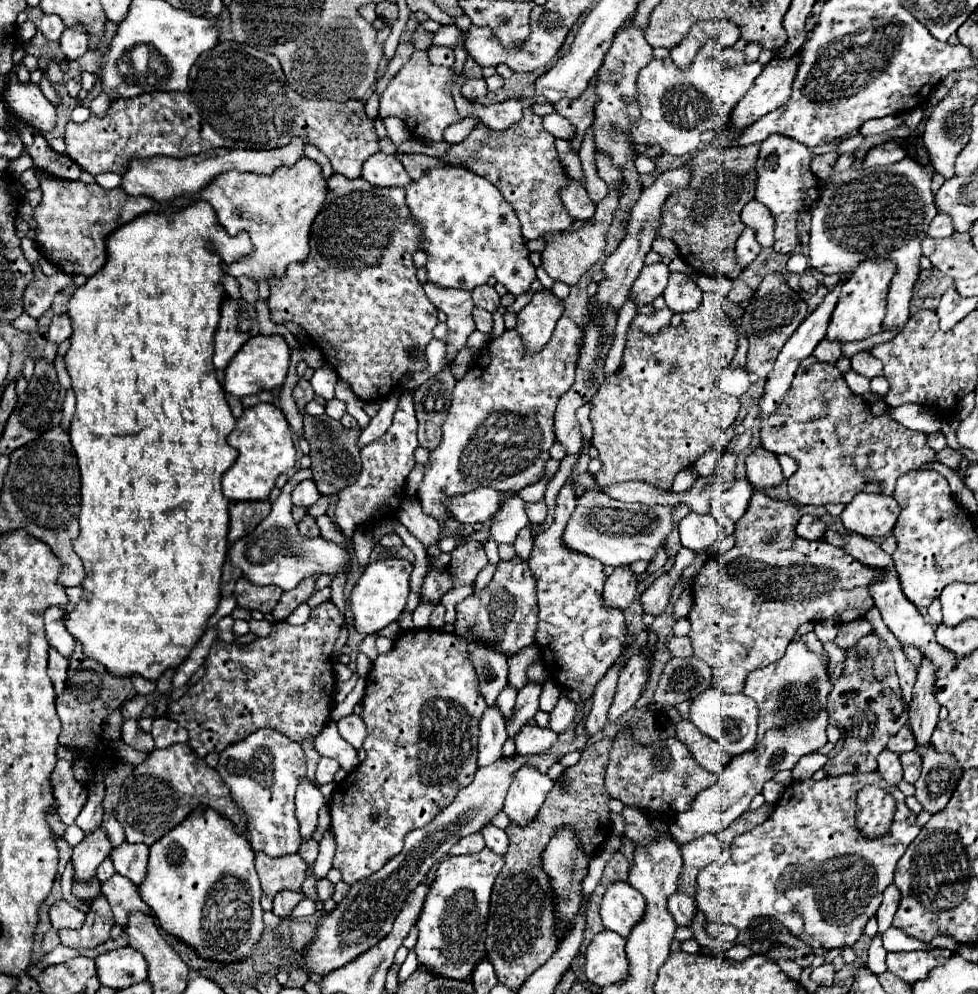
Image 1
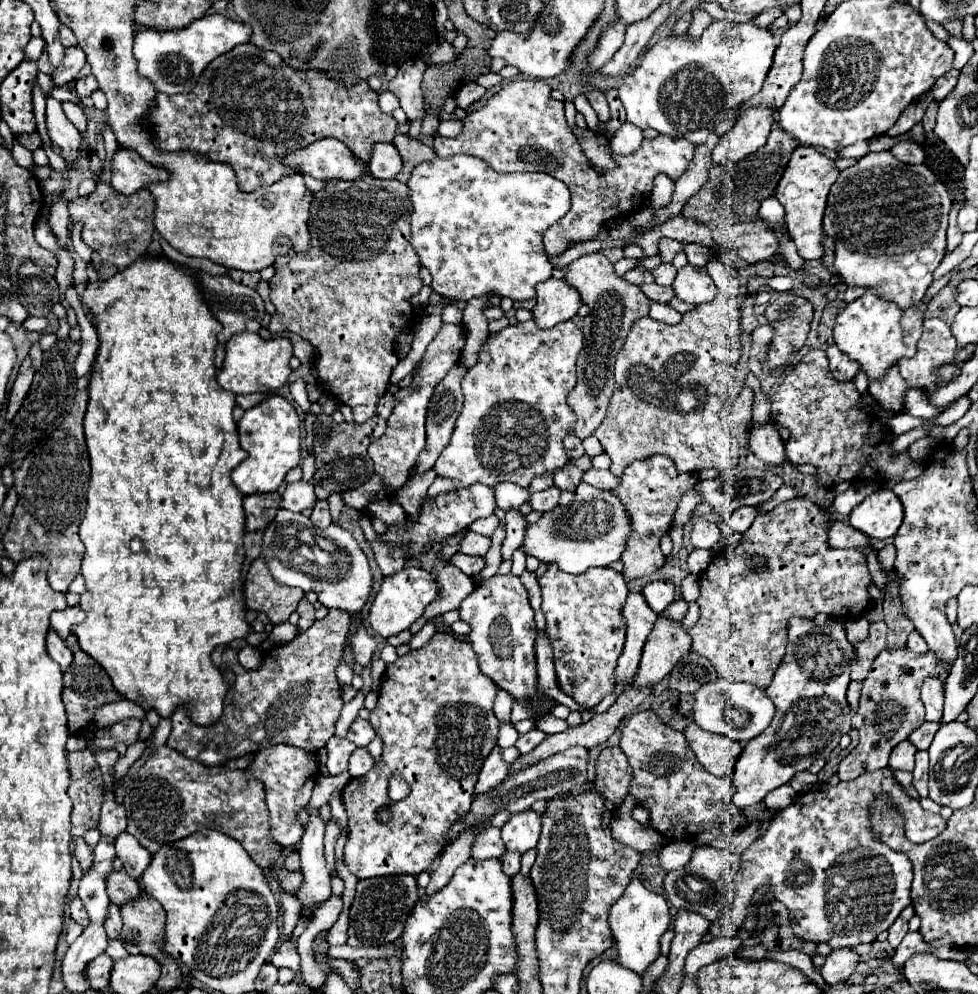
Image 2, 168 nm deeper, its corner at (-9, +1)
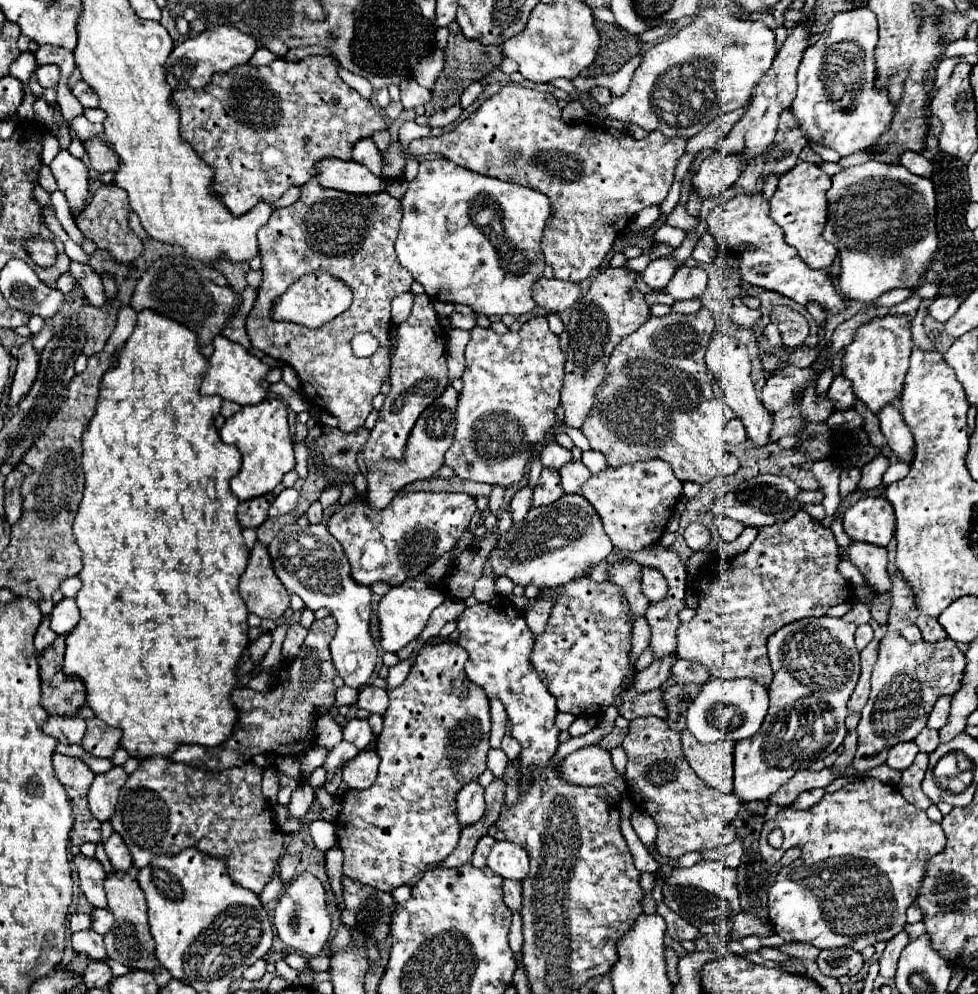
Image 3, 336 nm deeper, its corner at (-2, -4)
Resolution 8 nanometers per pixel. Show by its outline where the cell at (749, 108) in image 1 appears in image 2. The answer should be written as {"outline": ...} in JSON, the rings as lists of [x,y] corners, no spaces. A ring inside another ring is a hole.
{"outline":[[[766,106],[758,108],[748,108],[740,116],[738,124],[734,130],[720,138],[716,148],[712,150],[712,160],[714,164],[736,164],[742,158],[750,156],[758,148],[766,144],[766,138],[770,134],[770,128],[774,124],[774,110]]]}

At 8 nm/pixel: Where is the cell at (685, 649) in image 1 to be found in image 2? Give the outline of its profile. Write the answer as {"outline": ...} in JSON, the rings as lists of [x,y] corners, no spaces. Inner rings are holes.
{"outline":[[[658,616],[640,660],[636,686],[652,686],[668,676],[674,664],[690,650],[692,638],[686,634],[680,622]]]}

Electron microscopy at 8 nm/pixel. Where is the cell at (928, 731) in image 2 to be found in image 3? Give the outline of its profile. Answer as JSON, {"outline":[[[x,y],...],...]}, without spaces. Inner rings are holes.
{"outline":[[[923,729],[917,737],[915,737],[915,745],[919,747],[921,753],[931,753],[937,745],[939,745],[939,735],[935,729]]]}

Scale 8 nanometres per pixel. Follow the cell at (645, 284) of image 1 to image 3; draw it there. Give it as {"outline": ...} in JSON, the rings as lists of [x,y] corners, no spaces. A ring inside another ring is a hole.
{"outline":[[[655,259],[647,265],[647,269],[643,271],[643,281],[647,283],[647,287],[651,289],[665,289],[667,283],[671,281],[673,273],[675,273],[677,265],[671,259]]]}

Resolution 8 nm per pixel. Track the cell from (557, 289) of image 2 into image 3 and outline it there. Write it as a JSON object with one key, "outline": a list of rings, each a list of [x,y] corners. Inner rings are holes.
{"outline":[[[539,279],[533,285],[533,301],[549,313],[563,313],[579,297],[581,297],[581,287],[577,283],[561,279]]]}

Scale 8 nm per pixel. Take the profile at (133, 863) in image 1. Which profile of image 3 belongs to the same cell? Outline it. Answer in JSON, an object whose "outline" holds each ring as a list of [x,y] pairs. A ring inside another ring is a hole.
{"outline":[[[113,831],[113,835],[107,839],[105,843],[105,851],[107,851],[107,857],[111,861],[111,865],[115,867],[115,871],[131,871],[133,869],[133,859],[131,859],[131,853],[127,849],[127,845],[123,843],[123,839]]]}

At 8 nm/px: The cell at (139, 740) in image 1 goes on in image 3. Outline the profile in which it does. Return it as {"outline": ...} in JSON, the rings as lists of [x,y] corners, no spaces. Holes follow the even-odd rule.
{"outline":[[[93,717],[87,719],[87,731],[85,731],[85,751],[89,751],[95,757],[111,757],[119,743],[121,743],[121,729],[107,725],[105,721]]]}

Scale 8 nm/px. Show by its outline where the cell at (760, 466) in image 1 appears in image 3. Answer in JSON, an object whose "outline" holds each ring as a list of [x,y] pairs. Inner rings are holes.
{"outline":[[[717,331],[715,337],[711,339],[707,353],[705,353],[705,363],[707,367],[713,371],[721,391],[723,391],[723,399],[725,403],[733,409],[733,413],[743,421],[747,437],[757,445],[757,447],[765,447],[767,443],[771,443],[771,427],[773,427],[773,419],[771,415],[765,411],[763,403],[757,399],[755,389],[753,389],[753,381],[751,381],[751,363],[749,363],[749,353],[745,349],[745,345],[737,343],[733,337],[729,337],[727,333]]]}

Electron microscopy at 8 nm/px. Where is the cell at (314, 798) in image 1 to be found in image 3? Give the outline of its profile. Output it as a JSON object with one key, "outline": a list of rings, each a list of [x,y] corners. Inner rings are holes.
{"outline":[[[303,871],[301,875],[297,875],[289,883],[287,891],[283,893],[283,897],[279,899],[279,903],[275,907],[273,925],[277,927],[279,939],[287,947],[297,949],[303,955],[315,957],[327,945],[329,933],[331,933],[331,915],[327,911],[327,895],[325,895],[325,889],[323,889],[321,881],[313,873]]]}

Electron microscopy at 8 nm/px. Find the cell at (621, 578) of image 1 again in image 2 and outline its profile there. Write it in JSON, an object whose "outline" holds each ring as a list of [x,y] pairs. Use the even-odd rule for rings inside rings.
{"outline":[[[662,454],[650,456],[646,460],[636,460],[624,470],[624,474],[620,476],[620,484],[616,486],[616,490],[610,490],[610,492],[620,498],[620,502],[626,506],[626,512],[630,514],[632,530],[626,542],[626,550],[620,558],[624,562],[626,580],[632,580],[634,576],[636,578],[650,576],[664,564],[664,554],[660,550],[660,538],[668,532],[680,498],[686,494],[686,490],[696,486],[698,480],[700,480],[698,474],[678,472],[674,462]]]}

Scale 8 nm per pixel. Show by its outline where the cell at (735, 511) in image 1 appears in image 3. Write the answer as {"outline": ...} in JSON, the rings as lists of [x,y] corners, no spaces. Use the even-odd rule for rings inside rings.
{"outline":[[[717,517],[717,527],[719,527],[719,533],[721,533],[723,541],[735,541],[745,529],[741,523],[725,519],[725,517]]]}

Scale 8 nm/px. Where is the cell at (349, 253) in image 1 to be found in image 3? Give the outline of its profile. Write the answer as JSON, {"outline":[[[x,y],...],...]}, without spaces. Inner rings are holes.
{"outline":[[[309,179],[305,185],[301,185],[301,197],[293,205],[275,211],[269,217],[269,223],[265,223],[259,231],[263,281],[259,287],[255,307],[251,315],[247,317],[247,333],[249,333],[251,345],[291,365],[301,379],[303,395],[313,405],[335,415],[339,419],[341,431],[357,431],[359,427],[365,425],[367,415],[373,411],[373,399],[375,395],[381,393],[381,385],[389,377],[389,365],[391,365],[389,339],[385,337],[391,329],[391,301],[397,295],[409,291],[413,283],[411,273],[405,267],[401,267],[395,247],[393,247],[399,223],[401,223],[401,203],[399,199],[391,197],[387,191],[377,193],[377,195],[353,195],[345,191],[325,189],[315,179]],[[313,271],[327,271],[335,279],[343,281],[353,293],[351,307],[343,311],[341,315],[337,315],[333,321],[317,329],[309,329],[291,321],[275,321],[273,319],[275,299],[281,297],[285,289],[293,285],[299,277]],[[361,331],[367,331],[379,339],[379,349],[371,357],[365,357],[365,359],[355,357],[351,351],[351,339],[355,333],[361,333]]]}

